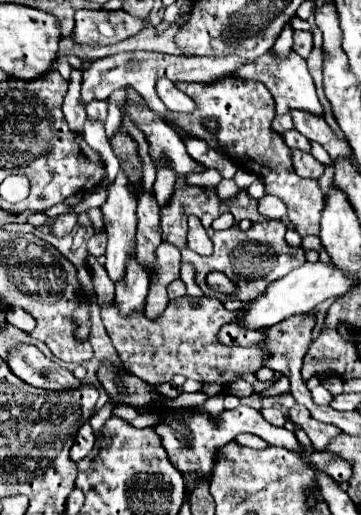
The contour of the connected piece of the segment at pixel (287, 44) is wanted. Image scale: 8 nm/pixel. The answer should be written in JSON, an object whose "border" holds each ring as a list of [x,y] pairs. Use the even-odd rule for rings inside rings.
{"border":[[[286,25],[282,29],[282,33],[280,33],[280,37],[278,37],[278,41],[274,43],[274,49],[272,49],[276,55],[280,55],[280,57],[288,55],[288,51],[292,49],[292,33],[294,33],[294,29],[290,25]]]}

